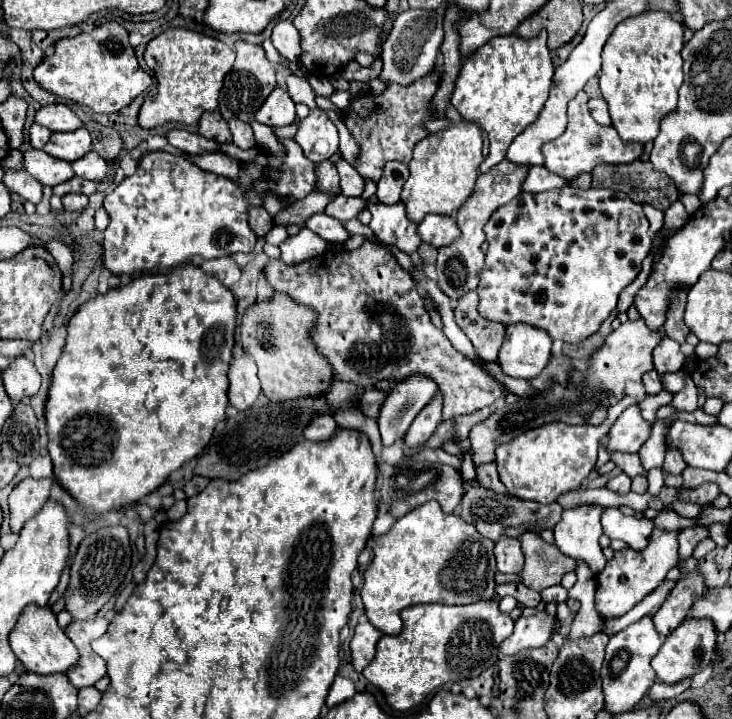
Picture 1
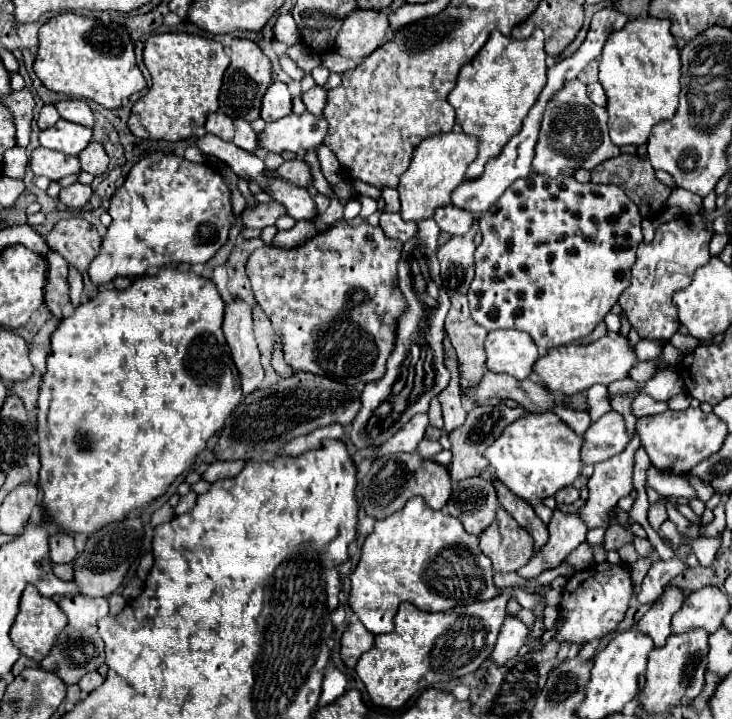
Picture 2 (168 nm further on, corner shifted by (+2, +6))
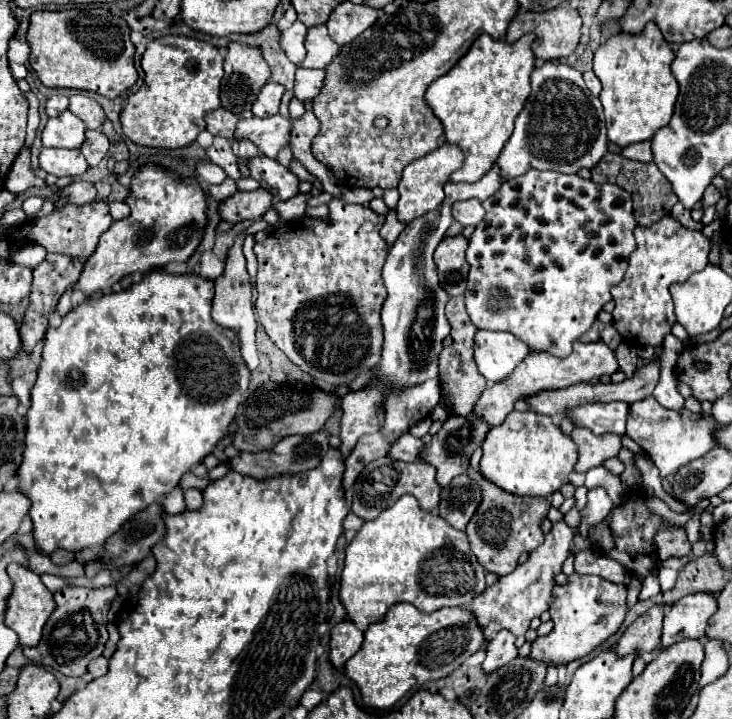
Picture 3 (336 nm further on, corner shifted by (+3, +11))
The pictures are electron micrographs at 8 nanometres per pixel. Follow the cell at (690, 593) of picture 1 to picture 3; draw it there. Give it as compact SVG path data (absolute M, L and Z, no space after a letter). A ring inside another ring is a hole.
M652 606L644 616L640 616L636 622L632 622L630 628L622 634L622 638L616 644L618 656L628 654L644 654L654 650L660 644L660 632L662 632L662 620L664 620L664 608Z

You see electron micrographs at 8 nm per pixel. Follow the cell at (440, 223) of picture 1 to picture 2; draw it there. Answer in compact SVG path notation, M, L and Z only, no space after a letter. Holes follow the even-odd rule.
M447 205L447 207L439 207L433 213L433 219L437 221L441 231L445 231L449 235L463 235L471 229L475 215L469 213L469 211L463 211L455 205Z

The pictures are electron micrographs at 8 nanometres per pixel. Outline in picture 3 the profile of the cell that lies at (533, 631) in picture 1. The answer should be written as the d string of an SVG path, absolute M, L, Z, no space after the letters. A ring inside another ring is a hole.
M500 630L496 634L496 640L488 642L486 660L482 662L482 670L494 672L496 668L502 668L504 664L512 662L516 656L518 656L518 650L514 646L514 634L508 630Z

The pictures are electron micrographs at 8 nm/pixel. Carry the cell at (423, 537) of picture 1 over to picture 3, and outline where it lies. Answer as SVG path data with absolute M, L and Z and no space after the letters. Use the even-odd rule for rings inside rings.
M402 496L376 520L364 522L354 540L346 546L344 570L340 576L340 602L344 604L352 624L364 632L368 624L378 622L396 602L410 602L420 612L436 612L444 606L468 606L474 596L484 592L484 576L486 570L478 564L476 556L470 554L464 532L454 530L438 514L420 510L414 496Z

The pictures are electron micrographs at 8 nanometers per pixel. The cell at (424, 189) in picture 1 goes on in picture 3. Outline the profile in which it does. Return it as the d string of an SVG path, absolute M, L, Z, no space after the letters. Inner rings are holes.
M442 144L440 148L436 148L434 152L410 162L404 172L402 172L402 178L400 178L400 184L398 184L398 192L400 192L400 200L396 204L396 216L400 222L404 224L410 224L414 218L420 218L424 214L428 214L430 210L436 210L442 200L444 200L444 190L442 186L448 182L450 174L456 172L464 162L464 154L458 146L452 146L452 144Z

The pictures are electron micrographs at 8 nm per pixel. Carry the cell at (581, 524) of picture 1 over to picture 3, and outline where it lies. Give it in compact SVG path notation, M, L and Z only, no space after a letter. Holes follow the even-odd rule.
M556 522L552 526L552 532L546 534L544 544L530 552L530 558L524 564L520 564L512 574L498 578L496 584L488 586L482 592L482 596L476 596L476 600L472 600L468 610L476 616L476 622L480 624L486 642L490 642L500 630L510 630L514 636L524 636L530 622L550 608L550 602L554 600L552 590L556 586L554 576L560 574L562 564L570 554L572 538L572 528L566 522Z

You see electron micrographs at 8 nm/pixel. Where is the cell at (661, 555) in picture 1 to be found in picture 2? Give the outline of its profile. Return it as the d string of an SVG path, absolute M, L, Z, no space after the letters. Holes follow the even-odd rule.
M597 563L589 569L577 571L567 581L561 597L559 617L565 619L565 623L559 625L555 639L571 643L589 643L597 637L605 637L607 633L615 633L617 625L625 617L625 611L633 597L633 589L635 587L631 581L631 569L623 563Z

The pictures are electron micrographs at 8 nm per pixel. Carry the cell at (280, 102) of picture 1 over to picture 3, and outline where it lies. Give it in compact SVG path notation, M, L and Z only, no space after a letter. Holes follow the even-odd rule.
M266 82L266 86L260 90L254 106L252 106L252 112L254 116L274 116L278 114L278 106L280 106L280 98L284 94L284 86L276 84L276 82Z

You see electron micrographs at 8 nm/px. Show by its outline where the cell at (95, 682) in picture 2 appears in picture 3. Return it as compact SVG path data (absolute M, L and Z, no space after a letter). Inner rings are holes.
M98 656L96 660L92 660L92 664L88 664L88 672L94 674L94 678L100 678L108 672L108 660L104 656Z

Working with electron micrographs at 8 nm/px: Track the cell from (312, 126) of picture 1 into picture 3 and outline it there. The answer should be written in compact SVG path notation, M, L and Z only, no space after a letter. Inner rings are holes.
M280 114L268 116L268 118L250 118L240 120L236 126L236 138L246 138L252 144L256 144L264 156L276 158L278 150L288 146L290 140L290 128L292 122L282 118Z

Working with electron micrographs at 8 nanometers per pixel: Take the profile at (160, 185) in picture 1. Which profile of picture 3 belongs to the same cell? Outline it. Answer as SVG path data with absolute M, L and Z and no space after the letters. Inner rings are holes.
M146 164L134 174L126 202L132 208L132 214L114 222L104 236L100 236L96 252L86 260L74 286L86 296L112 288L122 276L148 272L150 268L164 266L172 260L186 262L200 244L206 226L206 194L196 180L182 182L166 170Z

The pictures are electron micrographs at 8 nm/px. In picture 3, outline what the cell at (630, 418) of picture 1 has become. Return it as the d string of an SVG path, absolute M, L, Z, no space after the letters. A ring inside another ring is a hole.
M574 428L570 438L578 446L578 462L576 462L576 472L588 472L590 468L602 466L604 460L618 456L622 444L620 436L616 434L604 434L596 436L584 428Z

